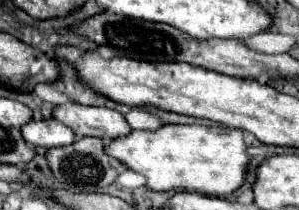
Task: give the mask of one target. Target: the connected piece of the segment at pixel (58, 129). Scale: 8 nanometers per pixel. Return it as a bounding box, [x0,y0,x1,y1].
[21,119,75,147]

